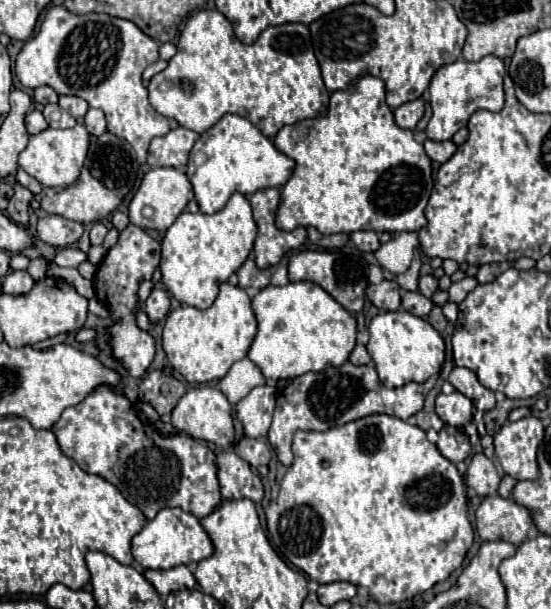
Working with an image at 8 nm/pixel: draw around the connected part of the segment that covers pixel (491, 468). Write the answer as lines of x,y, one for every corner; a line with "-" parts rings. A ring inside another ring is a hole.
484,453
474,455
466,473
466,485
472,487
480,497
494,497
500,485
500,475
494,461
488,459

